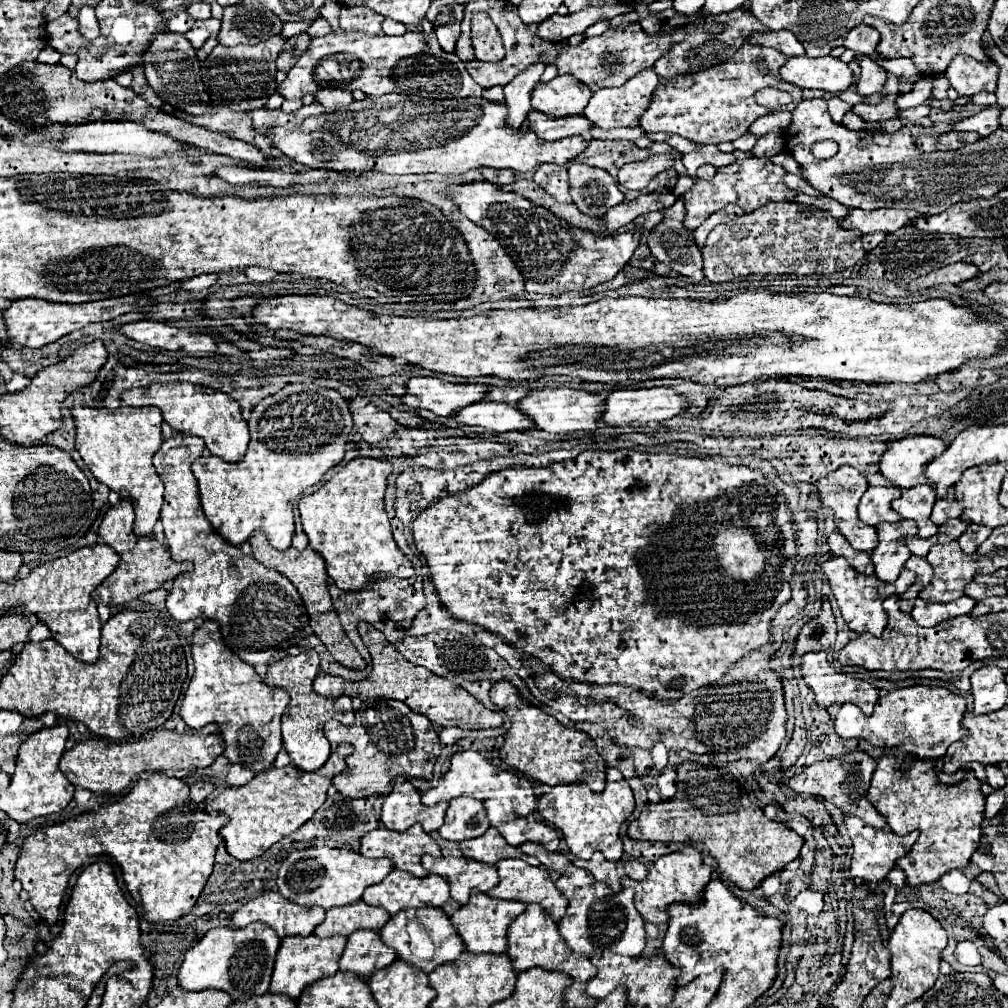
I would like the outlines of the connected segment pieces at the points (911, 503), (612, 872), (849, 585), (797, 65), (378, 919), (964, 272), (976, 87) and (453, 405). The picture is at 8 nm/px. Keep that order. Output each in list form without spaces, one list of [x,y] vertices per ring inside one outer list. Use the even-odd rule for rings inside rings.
[[[916,485],[912,489],[902,489],[902,497],[892,503],[892,509],[904,519],[916,521],[920,537],[932,537],[938,533],[938,527],[930,521],[934,501],[936,493],[930,485]]]
[[[600,851],[594,853],[592,859],[588,859],[588,861],[574,859],[574,865],[590,871],[596,881],[608,881],[608,885],[610,885],[610,889],[614,893],[620,891],[620,879],[626,877],[626,875],[622,875],[622,869],[618,867],[618,863],[620,861],[608,861],[608,859],[604,859],[604,855]]]
[[[832,557],[828,561],[822,563],[822,573],[826,575],[830,587],[832,587],[832,593],[838,601],[838,607],[842,611],[842,617],[844,621],[848,623],[848,627],[856,633],[872,633],[876,637],[882,635],[886,623],[888,623],[888,613],[884,611],[882,607],[882,601],[890,595],[902,595],[916,579],[916,575],[912,575],[912,571],[908,569],[902,569],[900,577],[894,581],[894,583],[884,583],[880,579],[876,579],[876,575],[862,575],[858,571],[854,571],[848,561],[844,557]]]
[[[806,55],[790,57],[780,67],[780,77],[796,87],[822,89],[826,93],[840,93],[854,83],[850,67],[830,55],[816,59],[810,59]]]
[[[356,901],[344,907],[332,907],[326,911],[326,919],[314,929],[316,937],[342,935],[348,937],[358,929],[380,931],[388,923],[390,915],[380,907],[370,907],[364,901]]]
[[[958,261],[958,263],[950,263],[938,271],[928,273],[926,277],[920,277],[920,287],[928,289],[934,285],[942,285],[942,283],[960,283],[960,281],[968,281],[972,277],[978,275],[978,267]]]
[[[956,55],[944,73],[958,95],[972,97],[980,91],[996,89],[996,63],[980,63],[968,55]]]
[[[410,377],[406,381],[406,395],[400,401],[412,409],[428,409],[434,415],[448,417],[452,411],[468,403],[482,401],[486,385],[478,383],[448,383],[438,377]]]

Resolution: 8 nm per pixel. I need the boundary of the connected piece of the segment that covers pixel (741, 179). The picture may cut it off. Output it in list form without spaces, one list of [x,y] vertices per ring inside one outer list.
[[[746,159],[742,163],[732,163],[726,167],[726,171],[718,171],[710,181],[698,179],[690,191],[684,193],[684,207],[686,207],[686,217],[684,217],[684,227],[686,229],[696,229],[702,223],[702,213],[712,213],[722,209],[726,203],[736,203],[744,207],[744,211],[754,211],[760,205],[766,205],[768,201],[794,201],[796,191],[788,189],[784,183],[786,169],[774,165],[770,159]]]

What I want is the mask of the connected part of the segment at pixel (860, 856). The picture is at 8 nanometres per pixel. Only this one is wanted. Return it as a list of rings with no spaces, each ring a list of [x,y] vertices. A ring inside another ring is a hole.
[[[844,815],[844,827],[852,839],[854,845],[854,855],[852,855],[852,865],[850,865],[850,875],[852,877],[860,877],[864,879],[870,889],[874,889],[882,879],[886,879],[888,871],[894,867],[896,859],[906,855],[912,847],[912,843],[918,839],[918,833],[912,831],[904,837],[892,833],[892,831],[884,831],[884,829],[874,829],[870,825],[866,825],[862,819],[856,819],[852,815]]]

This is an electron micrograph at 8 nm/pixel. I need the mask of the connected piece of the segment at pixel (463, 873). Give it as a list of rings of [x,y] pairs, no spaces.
[[[424,855],[422,865],[436,875],[442,875],[450,885],[450,895],[458,903],[468,903],[470,891],[488,891],[498,883],[498,873],[494,865],[484,865],[466,857],[428,857]]]

